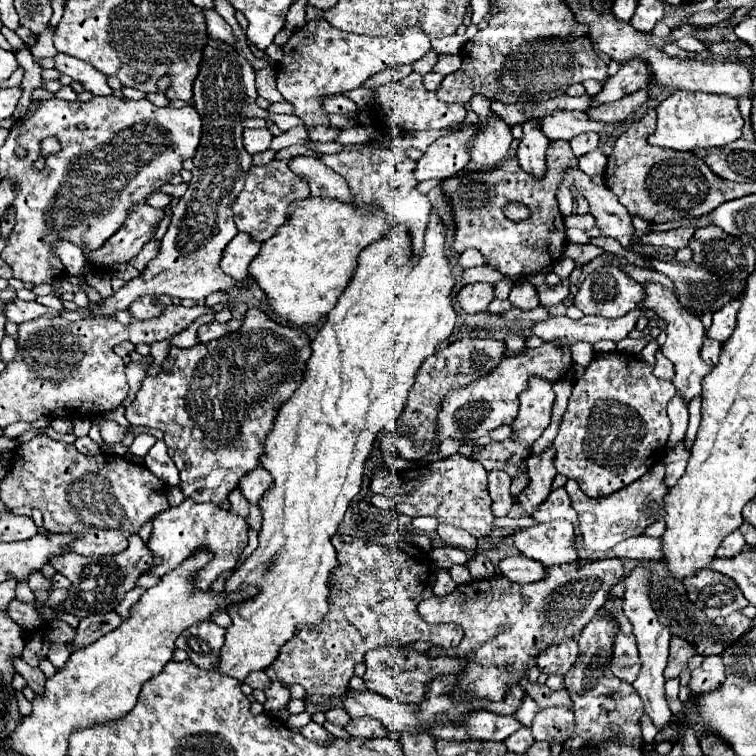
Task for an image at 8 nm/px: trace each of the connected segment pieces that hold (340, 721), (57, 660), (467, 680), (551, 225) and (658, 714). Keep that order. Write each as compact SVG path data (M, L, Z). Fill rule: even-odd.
M331 708L329 712L325 712L325 716L327 716L327 720L329 720L331 724L337 724L337 726L341 726L341 728L345 728L345 726L351 722L349 714L347 714L343 708Z
M51 644L49 654L47 654L47 658L51 660L51 664L53 664L55 668L61 668L61 666L67 662L69 656L71 656L71 650L69 650L67 644Z
M605 558L605 560L591 560L587 564L559 564L553 568L545 568L545 580L539 580L537 584L515 584L511 580L505 580L505 576L495 574L491 578L473 580L469 584L461 584L455 588L455 592L439 598L431 596L423 600L419 608L419 616L429 624L441 624L441 622L453 622L459 624L465 630L465 636L457 648L449 650L435 650L429 648L429 656L461 656L467 664L457 676L437 676L433 684L429 684L429 692L425 694L425 700L417 706L417 716L425 720L425 726L433 718L445 716L447 720L461 722L469 712L473 710L473 700L493 700L501 702L505 698L505 690L519 686L521 678L525 678L527 670L537 666L537 656L549 648L549 644L561 644L561 640L569 640L577 636L583 626L595 616L595 612L605 604L605 598L609 596L611 586L623 576L623 566L619 558Z
M555 140L547 148L545 176L529 176L513 156L503 160L497 168L477 172L463 170L459 176L441 180L455 218L453 252L461 254L467 248L477 248L485 258L485 266L495 268L513 282L547 270L555 262L553 252L559 252L561 258L567 246L565 224L557 206L557 190L569 168L577 168L577 156L573 156L567 140ZM515 200L523 200L523 204L531 208L531 218L511 222L503 214L505 204Z
M641 562L639 566L635 566L631 570L631 574L625 578L625 596L623 596L623 614L629 618L629 622L633 624L633 636L637 638L637 646L639 646L639 658L641 658L641 672L637 676L637 680L633 682L633 688L639 692L643 704L645 704L645 714L653 720L653 724L657 726L657 730L663 730L663 726L673 722L673 714L669 710L669 704L665 700L665 664L669 658L669 640L671 640L671 632L669 628L665 628L659 618L657 612L653 610L653 604L649 600L649 588L651 588L651 570L649 570L649 562Z

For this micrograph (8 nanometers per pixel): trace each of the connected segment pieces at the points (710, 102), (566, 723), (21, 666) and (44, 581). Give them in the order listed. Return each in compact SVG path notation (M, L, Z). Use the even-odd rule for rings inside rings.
M675 92L657 106L657 128L649 136L649 144L673 148L673 150L693 150L693 148L715 148L731 144L741 138L743 118L737 108L737 100L731 96L713 96L705 92Z
M545 708L541 710L533 724L531 724L531 732L535 736L537 742L559 742L563 744L569 736L571 736L571 728L573 728L573 718L571 718L571 708Z
M21 656L13 658L13 666L15 666L15 670L27 680L27 684L31 686L31 690L33 690L35 694L39 694L39 692L43 690L43 686L45 686L45 674L43 674L39 668L31 668Z
M31 572L31 574L27 576L27 584L29 584L29 588L31 588L33 592L41 590L41 592L49 594L49 592L53 590L53 586L51 586L51 580L49 580L49 578L45 578L41 572Z

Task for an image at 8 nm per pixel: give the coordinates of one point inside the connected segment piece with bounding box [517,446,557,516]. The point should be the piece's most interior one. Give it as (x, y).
(541, 470)

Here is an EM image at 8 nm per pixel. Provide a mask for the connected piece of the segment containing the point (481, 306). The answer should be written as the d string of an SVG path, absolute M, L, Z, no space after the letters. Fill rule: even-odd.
M477 282L477 284L465 284L459 292L457 292L457 302L461 306L463 312L467 314L475 314L487 308L487 304L495 298L493 294L493 286L485 284L485 282Z

